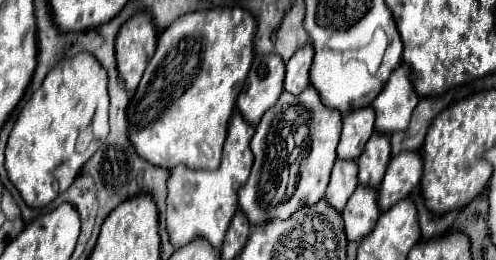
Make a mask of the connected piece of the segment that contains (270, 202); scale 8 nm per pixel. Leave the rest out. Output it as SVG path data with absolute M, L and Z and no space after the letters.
M313 85L301 95L281 93L277 103L263 115L251 139L255 155L249 181L239 189L239 207L251 225L271 219L287 219L301 207L311 207L325 197L329 175L337 159L335 147L341 135L341 113L321 103Z

